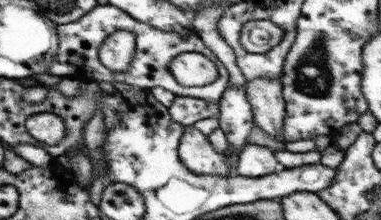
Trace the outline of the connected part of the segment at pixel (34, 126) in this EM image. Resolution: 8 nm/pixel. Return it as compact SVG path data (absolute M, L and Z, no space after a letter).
M40 113L28 117L27 132L38 141L49 146L56 145L67 135L67 126L63 118L54 113Z

